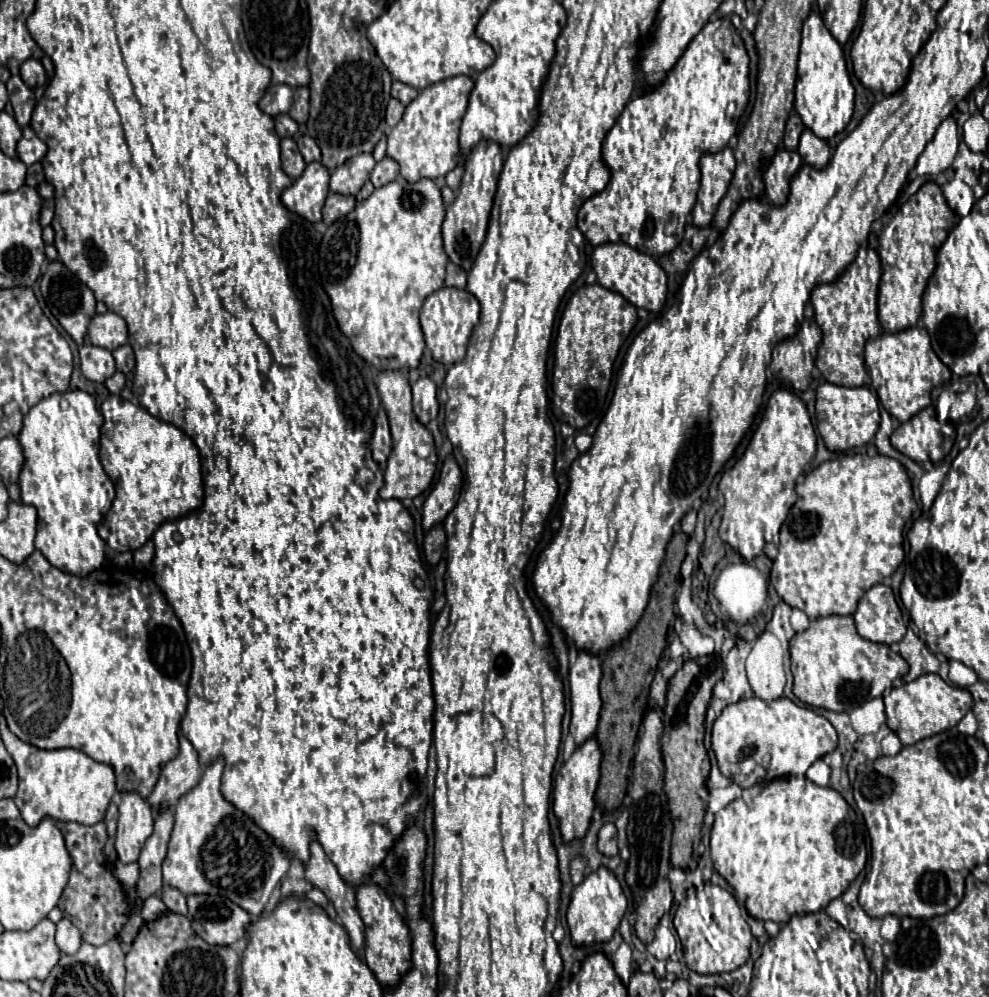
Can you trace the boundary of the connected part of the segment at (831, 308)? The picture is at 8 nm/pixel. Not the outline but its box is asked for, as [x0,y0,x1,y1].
[811,246,881,386]

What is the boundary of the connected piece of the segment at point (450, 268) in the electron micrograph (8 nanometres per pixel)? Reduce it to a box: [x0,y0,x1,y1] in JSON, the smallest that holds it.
[445,264,467,288]

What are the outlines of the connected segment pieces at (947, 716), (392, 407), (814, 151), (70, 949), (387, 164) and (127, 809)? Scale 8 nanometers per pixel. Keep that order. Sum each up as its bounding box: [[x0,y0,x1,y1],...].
[[883,674,973,746],[377,370,437,500],[797,130,831,170],[55,918,81,954],[371,156,399,188],[115,792,153,864]]

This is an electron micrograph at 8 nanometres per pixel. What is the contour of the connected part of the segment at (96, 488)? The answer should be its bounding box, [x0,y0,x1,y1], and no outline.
[19,388,115,576]

